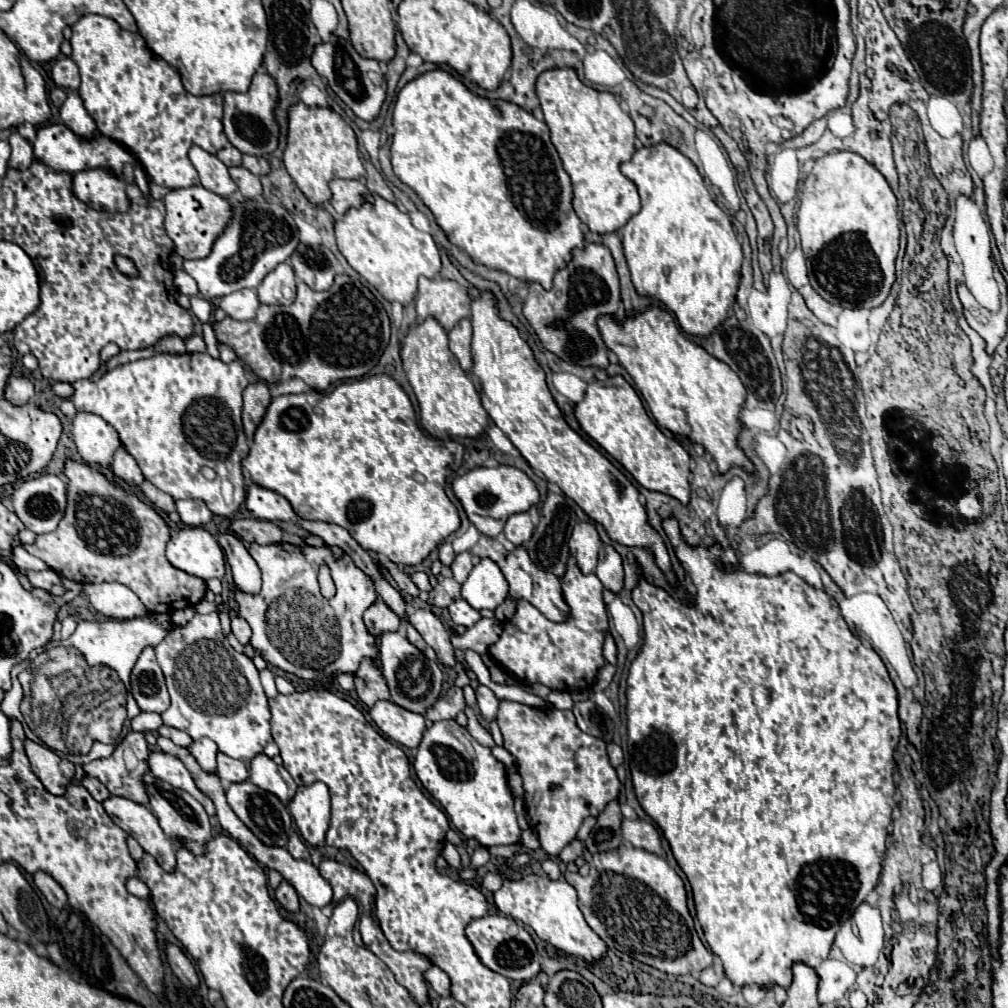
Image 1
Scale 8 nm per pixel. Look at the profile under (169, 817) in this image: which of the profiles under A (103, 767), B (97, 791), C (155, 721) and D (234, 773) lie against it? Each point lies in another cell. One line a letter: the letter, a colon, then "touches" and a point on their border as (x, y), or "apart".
A: touches (145, 787)
B: apart
C: apart
D: apart

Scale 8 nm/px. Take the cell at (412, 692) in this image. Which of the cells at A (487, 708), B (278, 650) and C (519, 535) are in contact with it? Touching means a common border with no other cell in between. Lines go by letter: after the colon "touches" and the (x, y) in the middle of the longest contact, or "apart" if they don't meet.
A: apart
B: touches (378, 651)
C: apart

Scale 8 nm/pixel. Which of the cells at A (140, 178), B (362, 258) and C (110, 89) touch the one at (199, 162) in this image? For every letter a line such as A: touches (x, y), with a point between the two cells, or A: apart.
A: apart
B: apart
C: touches (193, 164)

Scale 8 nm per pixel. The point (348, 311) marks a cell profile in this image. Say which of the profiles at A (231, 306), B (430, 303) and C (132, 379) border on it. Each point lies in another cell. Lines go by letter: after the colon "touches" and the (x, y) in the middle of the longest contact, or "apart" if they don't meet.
A: touches (254, 315)
B: apart
C: touches (241, 362)

